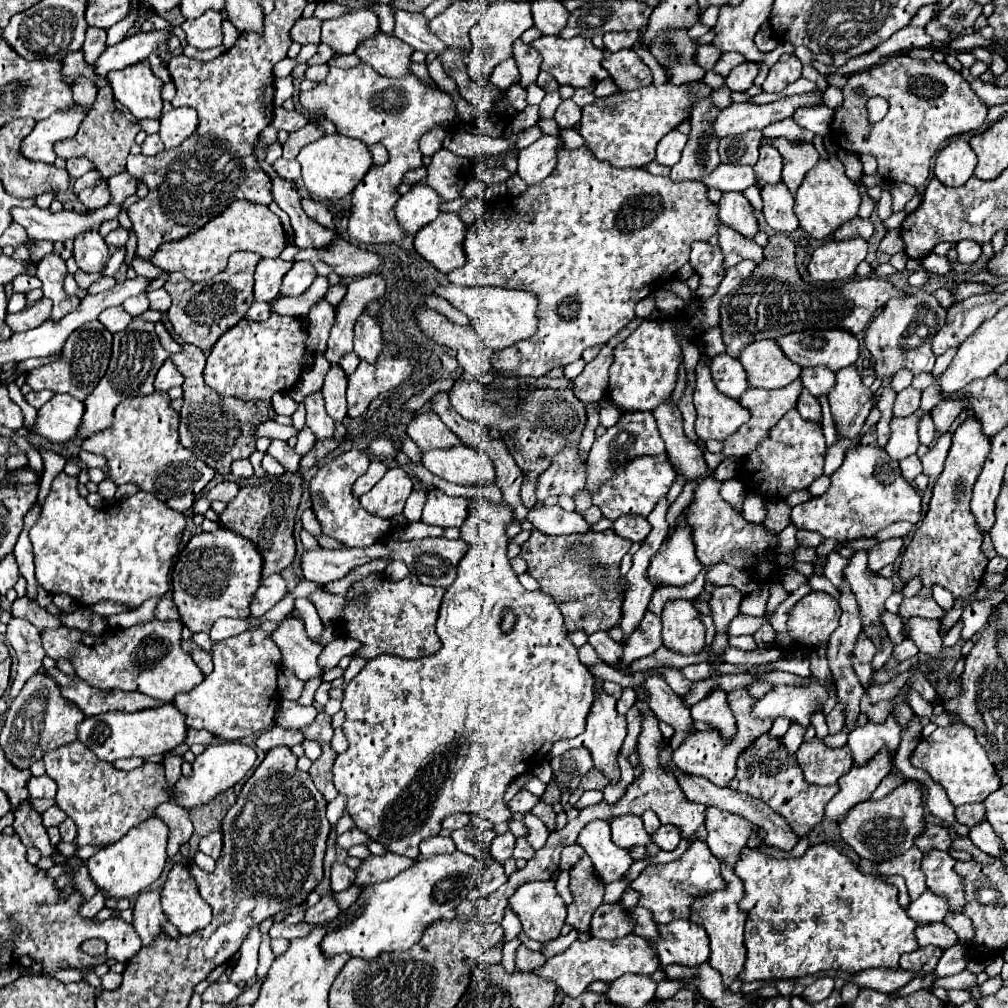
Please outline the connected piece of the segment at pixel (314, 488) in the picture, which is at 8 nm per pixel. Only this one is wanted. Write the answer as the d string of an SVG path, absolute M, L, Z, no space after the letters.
M348 450L348 452L340 454L338 458L330 460L326 466L322 466L318 470L318 474L310 480L312 508L316 512L316 518L322 524L324 534L340 540L348 548L350 546L370 546L376 540L382 540L390 528L390 520L368 514L360 506L358 498L352 496L352 484L366 472L368 466L370 466L370 456L364 450Z

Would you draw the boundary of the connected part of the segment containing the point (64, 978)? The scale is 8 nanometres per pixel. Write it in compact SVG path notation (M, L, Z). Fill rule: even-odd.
M64 969L60 970L60 972L56 972L53 978L57 978L61 982L72 983L72 982L80 982L84 980L84 974L77 969Z

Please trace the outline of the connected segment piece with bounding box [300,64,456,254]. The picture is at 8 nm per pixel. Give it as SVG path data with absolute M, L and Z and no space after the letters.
M360 64L348 70L332 66L324 82L318 82L316 88L308 92L300 92L300 104L308 112L308 116L322 112L326 120L334 122L336 132L342 136L358 138L370 146L386 146L388 162L374 164L352 192L352 214L348 220L348 234L350 238L362 244L396 244L408 254L412 254L414 236L406 236L406 232L398 230L398 220L394 220L394 204L400 200L396 188L402 184L402 178L408 170L424 166L422 152L418 148L422 134L434 128L436 124L454 124L456 112L450 94L442 92L440 88L430 90L414 74L392 80L380 76L368 64Z

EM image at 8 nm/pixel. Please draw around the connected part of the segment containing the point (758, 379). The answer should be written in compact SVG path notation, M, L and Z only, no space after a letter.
M760 340L752 342L744 348L740 362L750 376L750 384L754 388L784 388L792 380L796 380L802 372L798 364L786 360L782 348L778 348L776 340Z

